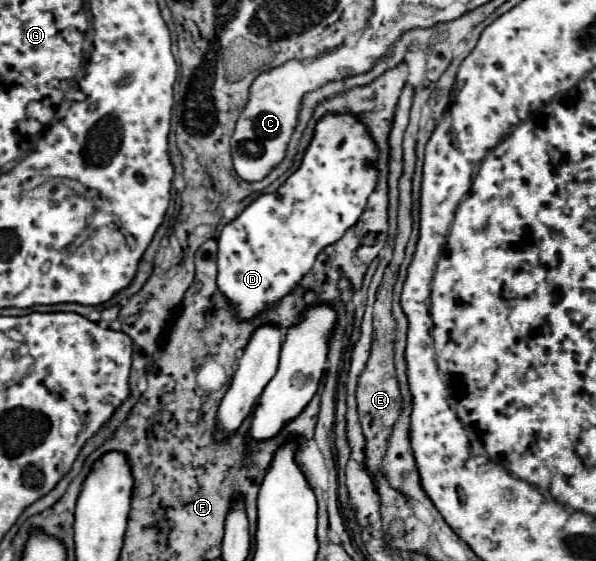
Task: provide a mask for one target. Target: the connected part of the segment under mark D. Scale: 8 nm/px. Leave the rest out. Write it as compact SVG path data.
M327 113L317 121L299 169L275 193L259 195L237 219L223 227L217 253L217 287L229 299L239 319L251 319L287 295L311 269L319 251L339 241L343 233L357 223L379 177L375 167L377 157L379 147L367 131L367 125L355 113Z

